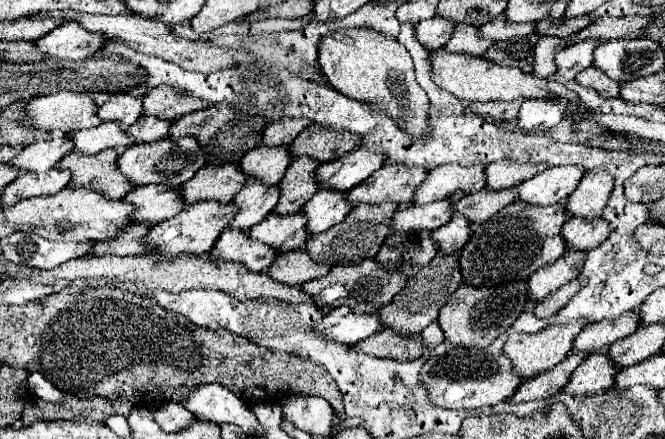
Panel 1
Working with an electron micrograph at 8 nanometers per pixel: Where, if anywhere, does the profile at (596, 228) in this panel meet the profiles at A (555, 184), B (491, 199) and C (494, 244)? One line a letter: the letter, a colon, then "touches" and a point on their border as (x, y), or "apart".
A: apart
B: apart
C: touches (563, 234)

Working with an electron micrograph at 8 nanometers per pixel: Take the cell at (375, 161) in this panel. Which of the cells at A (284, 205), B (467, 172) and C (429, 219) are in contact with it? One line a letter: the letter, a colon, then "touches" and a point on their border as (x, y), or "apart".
A: touches (317, 176)
B: apart
C: apart

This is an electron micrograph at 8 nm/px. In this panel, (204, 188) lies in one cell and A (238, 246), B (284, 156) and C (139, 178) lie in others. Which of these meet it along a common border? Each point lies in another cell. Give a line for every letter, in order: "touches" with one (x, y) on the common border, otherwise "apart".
A: apart
B: touches (243, 170)
C: touches (195, 174)

